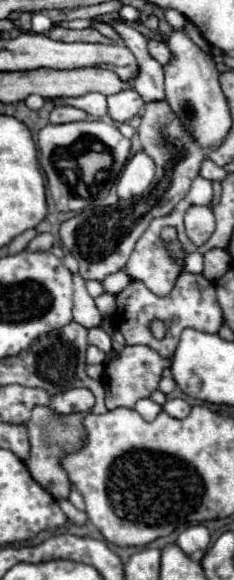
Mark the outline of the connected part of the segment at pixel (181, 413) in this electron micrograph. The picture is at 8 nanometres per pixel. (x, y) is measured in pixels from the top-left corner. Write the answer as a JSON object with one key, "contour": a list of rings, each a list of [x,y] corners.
{"contour":[[[168,399],[162,409],[164,409],[168,415],[176,417],[176,419],[184,419],[184,417],[188,417],[188,413],[192,411],[192,405],[190,405],[188,401],[184,401],[184,399]]]}

